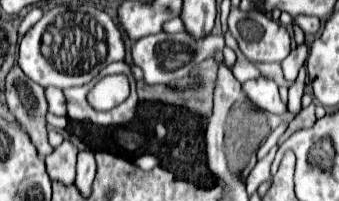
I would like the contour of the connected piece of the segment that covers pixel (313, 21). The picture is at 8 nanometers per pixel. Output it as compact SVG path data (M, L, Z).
M296 17L294 19L306 33L306 37L314 39L318 33L320 33L320 27L322 27L322 21L318 17Z

